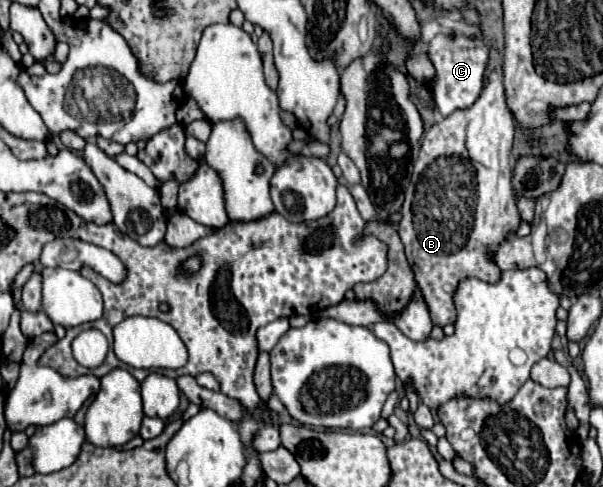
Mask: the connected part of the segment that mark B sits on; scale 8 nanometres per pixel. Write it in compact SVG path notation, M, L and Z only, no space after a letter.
M493 70L473 106L433 124L423 138L397 230L435 326L455 322L451 296L459 280L469 276L485 282L499 280L501 272L487 262L487 250L499 246L521 222L511 184L513 130L503 70Z

